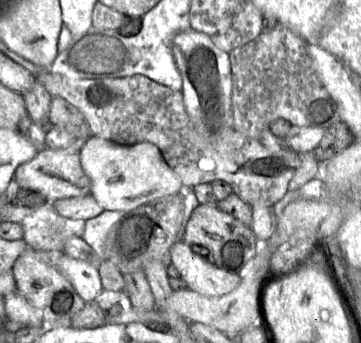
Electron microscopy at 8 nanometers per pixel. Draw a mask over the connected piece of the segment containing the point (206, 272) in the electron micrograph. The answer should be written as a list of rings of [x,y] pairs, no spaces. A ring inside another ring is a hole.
[[[183,239],[175,242],[171,249],[172,264],[178,269],[181,278],[186,282],[189,290],[197,292],[207,297],[221,297],[235,290],[241,283],[239,274],[225,271],[210,261],[203,255],[194,251],[193,247]]]

